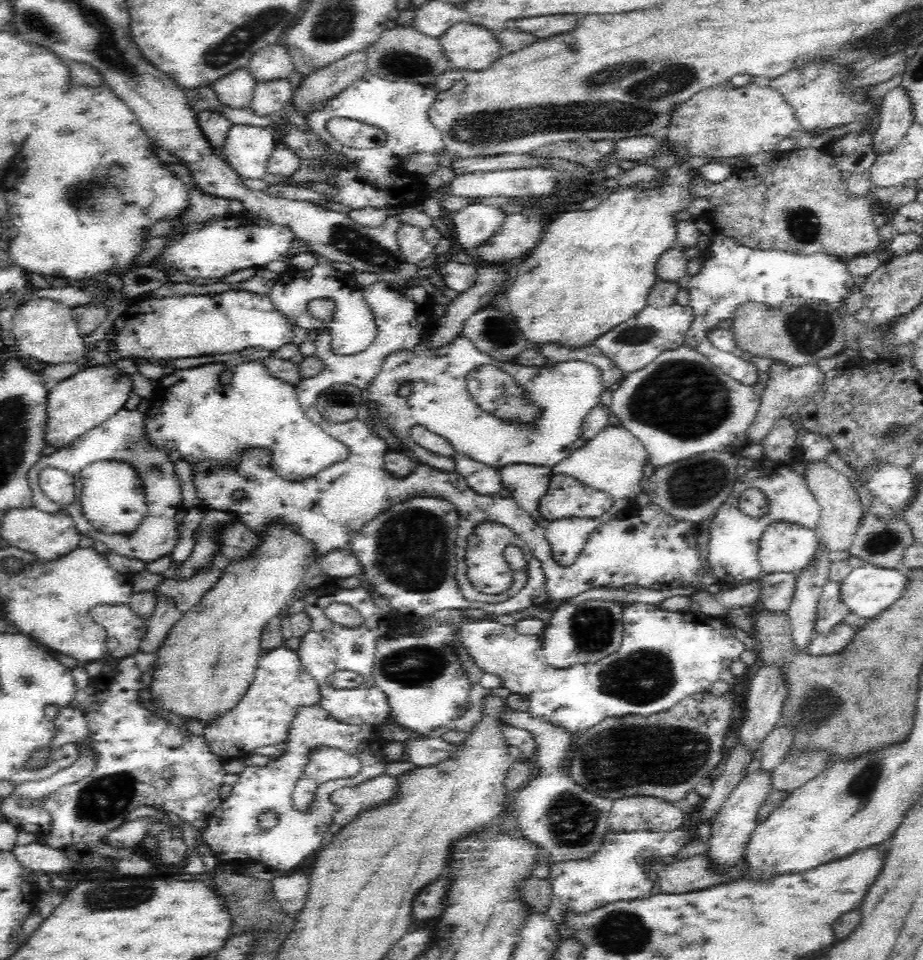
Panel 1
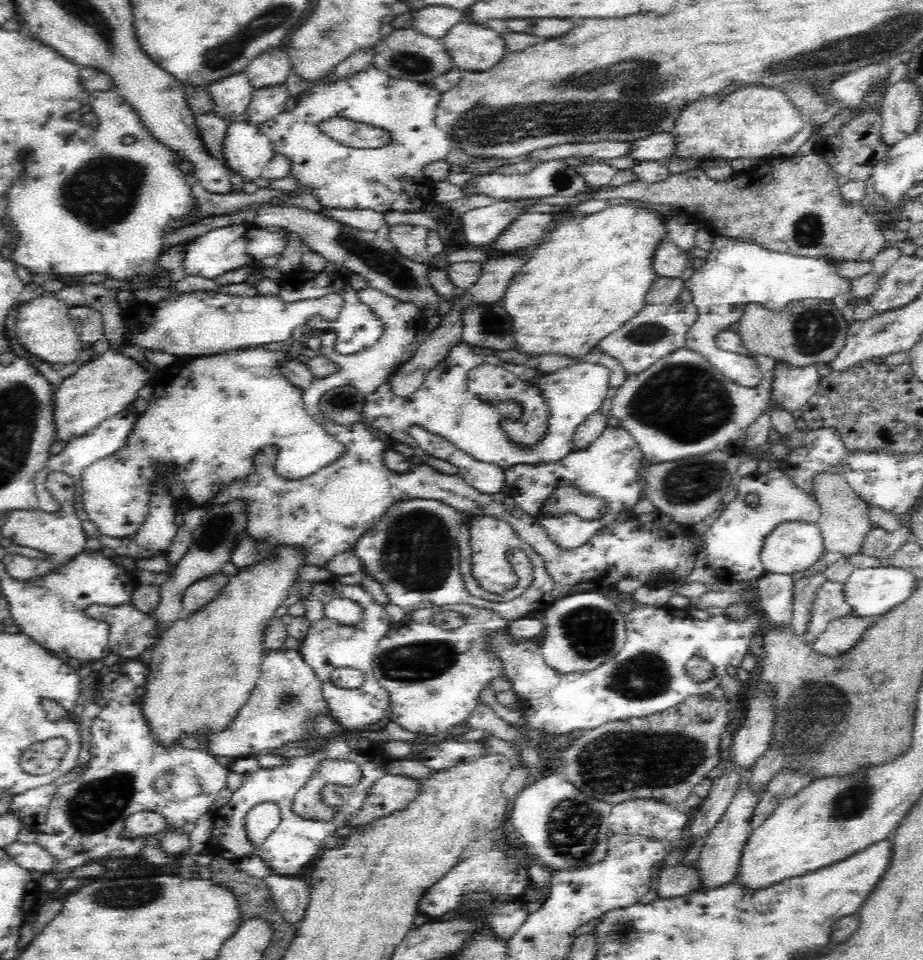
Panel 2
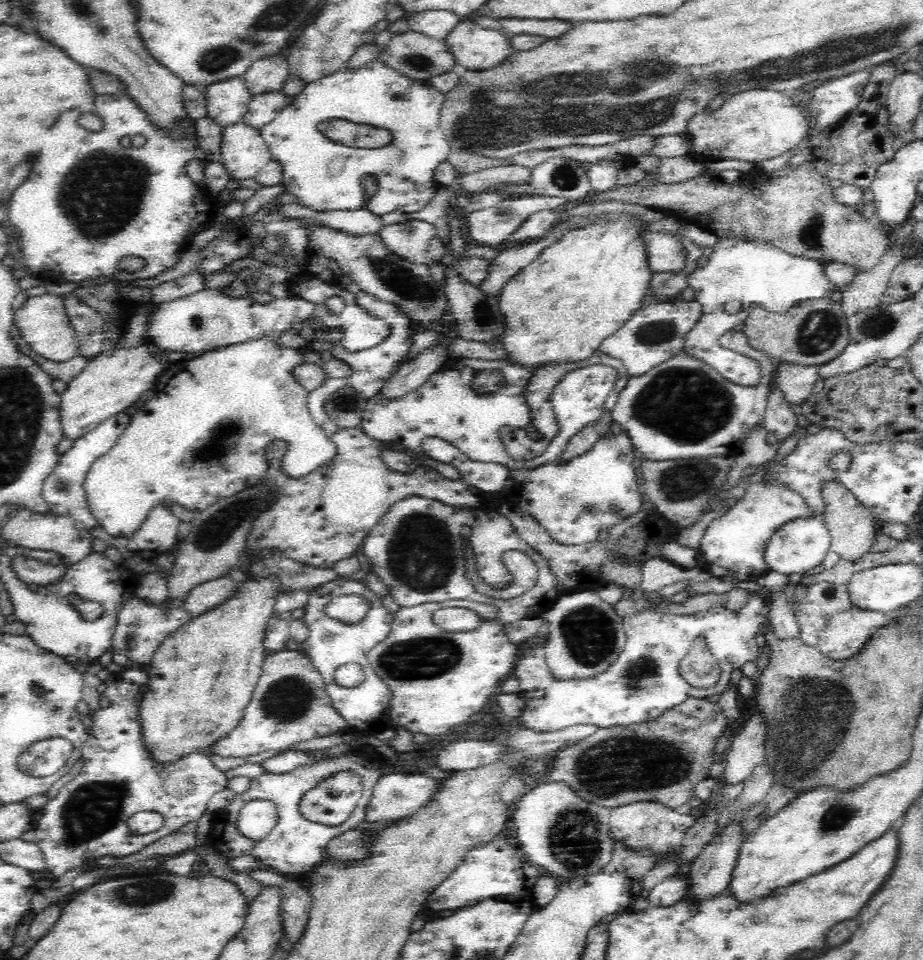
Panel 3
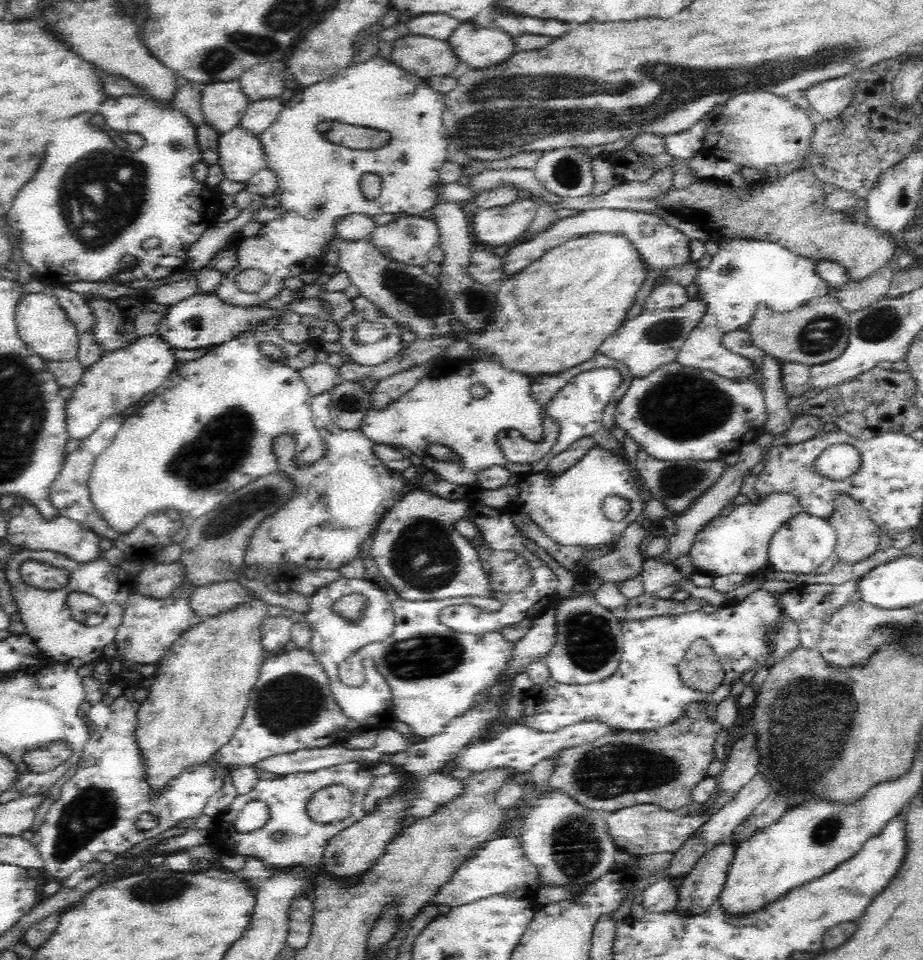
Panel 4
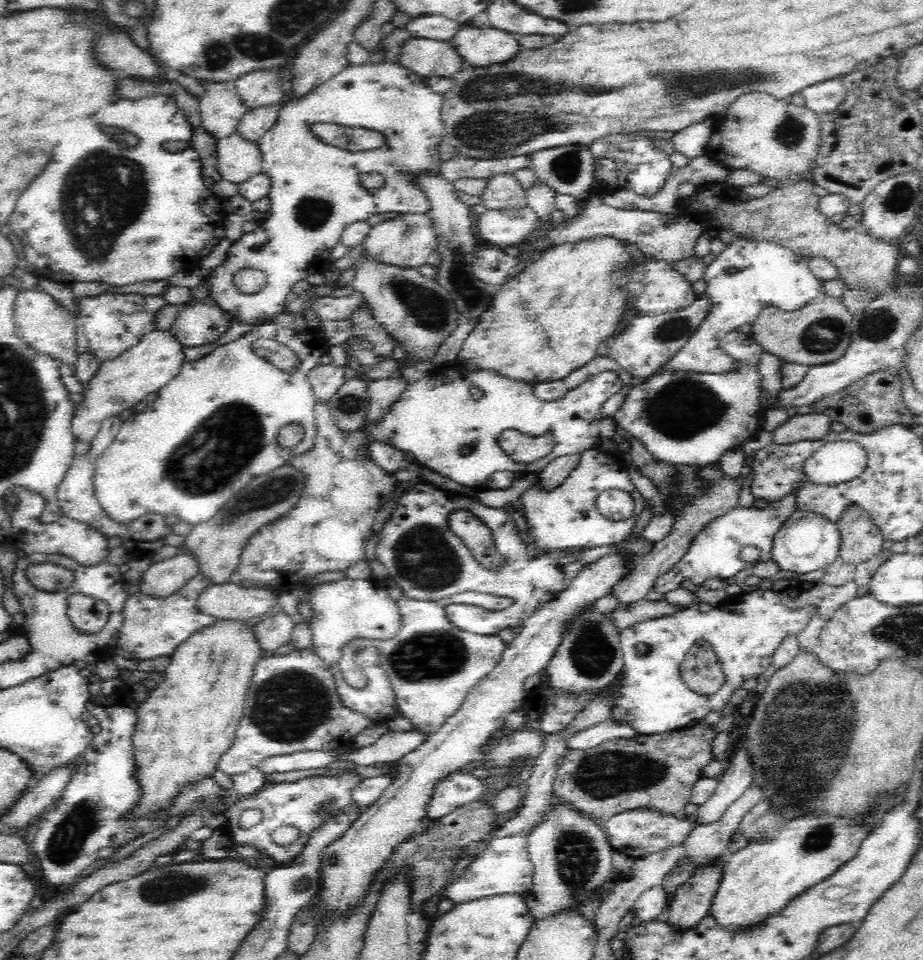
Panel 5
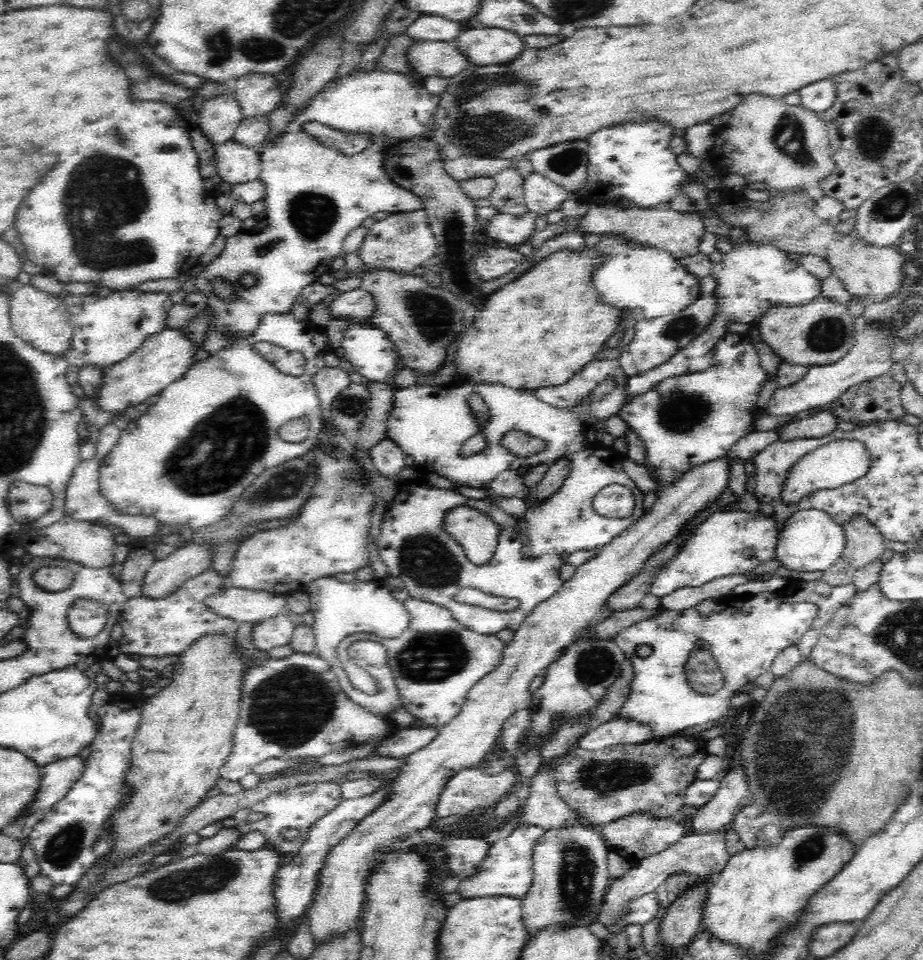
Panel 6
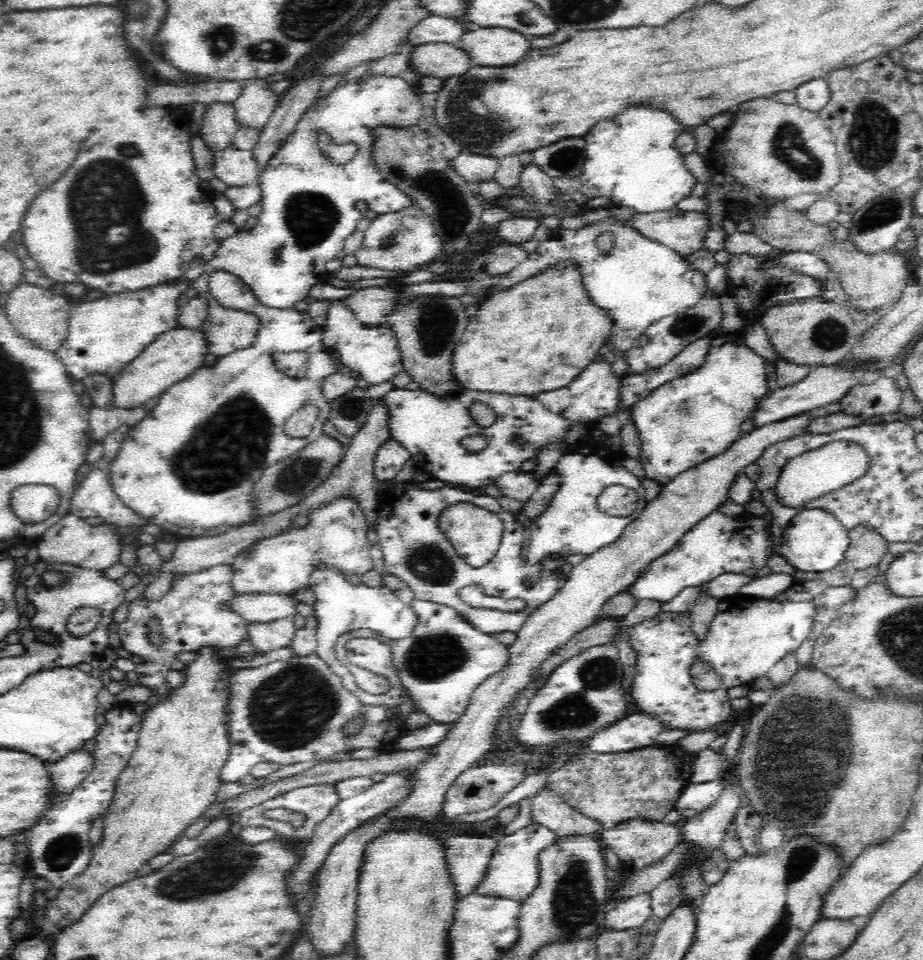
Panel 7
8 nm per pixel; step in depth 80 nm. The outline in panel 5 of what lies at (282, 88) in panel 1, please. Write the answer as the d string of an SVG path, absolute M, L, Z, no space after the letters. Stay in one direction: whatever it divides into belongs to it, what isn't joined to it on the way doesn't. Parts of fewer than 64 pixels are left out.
M280 102L247 109L237 126L237 132L242 133L248 140L258 141L276 124L283 106L284 103Z

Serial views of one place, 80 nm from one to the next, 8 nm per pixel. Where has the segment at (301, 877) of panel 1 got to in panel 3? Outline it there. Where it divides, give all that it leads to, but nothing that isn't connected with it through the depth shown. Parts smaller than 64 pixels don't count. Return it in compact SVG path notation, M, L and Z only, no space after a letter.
M260 867L249 872L254 879L260 881L265 887L271 886L279 890L281 896L279 914L282 928L286 931L288 939L295 943L304 932L308 922L309 908L311 907L311 892L304 888L295 879L285 878L285 875L274 873L272 870Z

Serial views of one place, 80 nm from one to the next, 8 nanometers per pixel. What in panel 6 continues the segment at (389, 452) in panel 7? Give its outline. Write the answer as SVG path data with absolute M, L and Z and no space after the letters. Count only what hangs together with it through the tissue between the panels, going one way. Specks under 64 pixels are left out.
M387 438L374 443L369 448L369 453L374 466L382 476L396 478L396 475L406 467L406 452Z

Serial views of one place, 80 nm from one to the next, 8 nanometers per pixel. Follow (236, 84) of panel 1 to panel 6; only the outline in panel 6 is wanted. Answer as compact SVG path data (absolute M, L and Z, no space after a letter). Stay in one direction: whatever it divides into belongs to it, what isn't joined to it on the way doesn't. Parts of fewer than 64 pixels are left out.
M233 91L204 99L198 114L198 127L214 146L232 139L243 120L240 103Z

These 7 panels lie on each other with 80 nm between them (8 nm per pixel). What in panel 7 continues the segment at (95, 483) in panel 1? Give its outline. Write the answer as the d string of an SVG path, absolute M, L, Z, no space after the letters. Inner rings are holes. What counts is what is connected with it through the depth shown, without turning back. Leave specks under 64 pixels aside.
M223 270L212 272L208 287L221 305L254 312L259 319L254 341L247 347L217 356L215 365L202 364L180 382L169 386L142 422L132 425L128 434L124 435L118 454L107 468L109 486L126 508L180 539L207 535L255 519L249 500L253 484L265 468L304 450L324 434L322 427L330 419L331 405L322 395L321 382L325 376L338 371L338 365L324 345L322 327L314 322L308 311L295 307L273 309L261 306L237 276ZM276 351L309 352L305 375L289 377L282 374L271 357ZM304 406L317 408L312 432L306 438L290 438L283 429L285 422Z

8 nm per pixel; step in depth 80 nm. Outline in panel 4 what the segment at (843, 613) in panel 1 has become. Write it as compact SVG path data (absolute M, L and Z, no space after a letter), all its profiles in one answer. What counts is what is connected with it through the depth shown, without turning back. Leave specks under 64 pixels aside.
M849 581L844 584L810 584L798 586L785 594L781 594L780 602L785 612L797 622L799 626L799 641L804 648L817 648L820 644L823 628L830 617L844 606L857 600L857 582Z

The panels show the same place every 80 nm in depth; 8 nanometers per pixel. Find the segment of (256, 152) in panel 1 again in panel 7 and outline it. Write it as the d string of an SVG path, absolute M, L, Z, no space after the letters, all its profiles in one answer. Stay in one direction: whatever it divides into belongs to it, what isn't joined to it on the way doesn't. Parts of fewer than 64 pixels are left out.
M234 144L215 152L214 172L231 186L253 185L259 182L258 163L250 149L241 149Z

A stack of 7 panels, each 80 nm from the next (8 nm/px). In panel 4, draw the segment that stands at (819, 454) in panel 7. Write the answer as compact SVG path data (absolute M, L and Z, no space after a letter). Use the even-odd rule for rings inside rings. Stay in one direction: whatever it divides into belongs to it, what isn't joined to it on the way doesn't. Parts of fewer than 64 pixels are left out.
M834 444L826 448L816 460L818 471L834 479L854 474L859 466L860 453L849 444ZM767 492L757 495L756 500L749 499L746 504L732 506L732 510L727 515L719 515L712 519L698 532L689 552L694 569L713 578L734 573L743 574L745 577L759 575L771 566L768 561L771 538L783 524L792 517L798 516L800 512L804 512L804 507L792 492Z

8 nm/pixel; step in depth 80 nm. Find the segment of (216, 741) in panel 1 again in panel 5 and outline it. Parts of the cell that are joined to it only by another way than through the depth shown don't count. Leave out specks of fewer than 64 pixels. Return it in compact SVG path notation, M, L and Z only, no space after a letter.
M294 649L289 654L263 657L256 664L255 676L244 704L244 712L232 744L217 762L217 768L232 776L243 773L271 756L280 756L301 750L336 750L348 747L353 738L373 724L361 714L348 710L336 692L336 682L325 662L310 649Z

